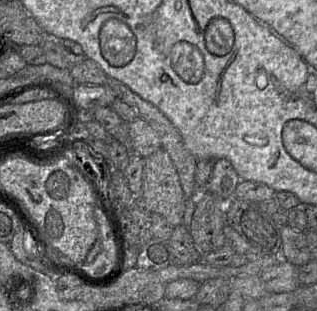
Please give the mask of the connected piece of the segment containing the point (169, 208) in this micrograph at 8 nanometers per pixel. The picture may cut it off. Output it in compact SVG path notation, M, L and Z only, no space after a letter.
M160 148L144 158L143 184L140 195L151 213L163 216L173 227L182 224L186 208L186 196L183 192L177 170L168 155Z

